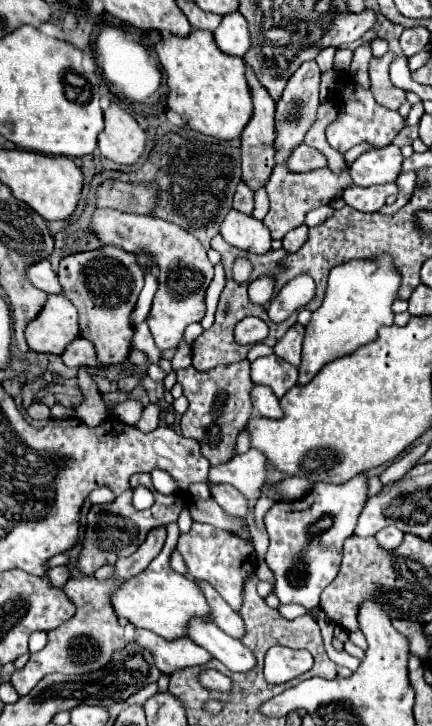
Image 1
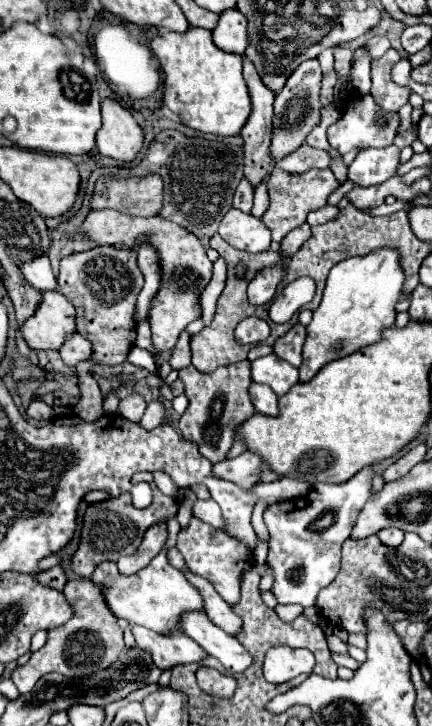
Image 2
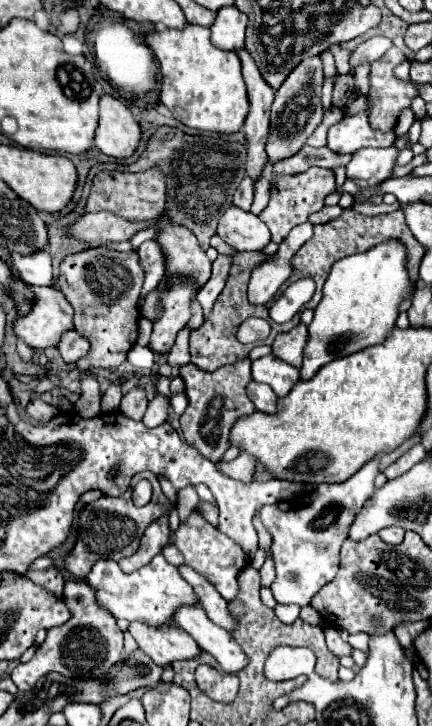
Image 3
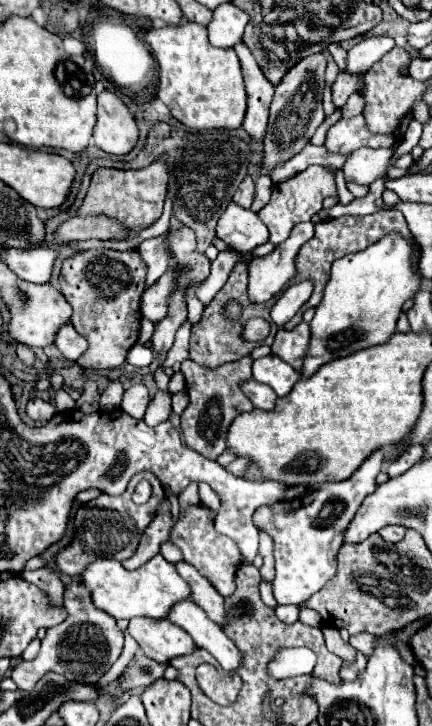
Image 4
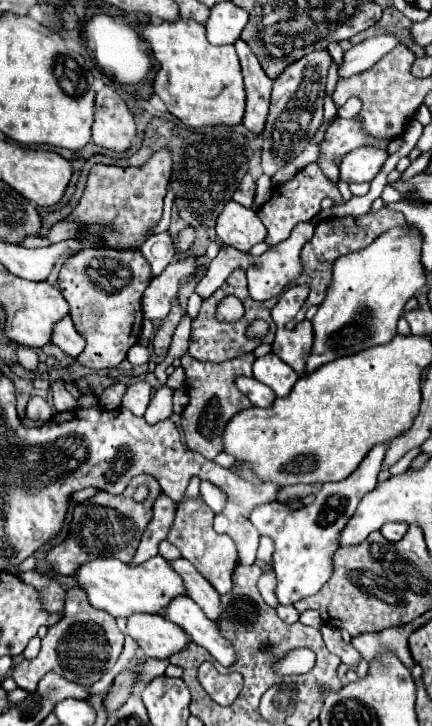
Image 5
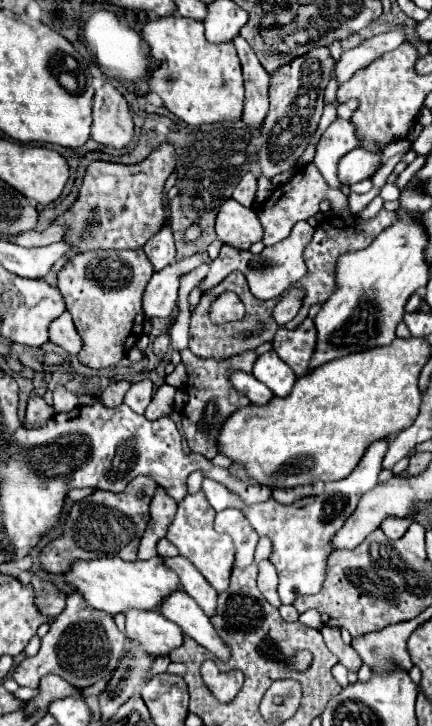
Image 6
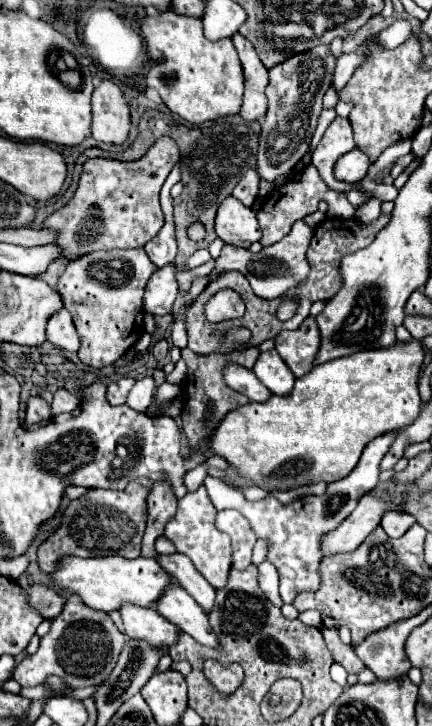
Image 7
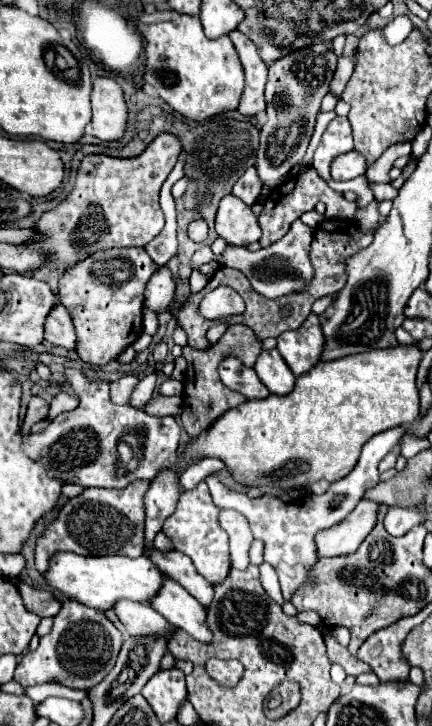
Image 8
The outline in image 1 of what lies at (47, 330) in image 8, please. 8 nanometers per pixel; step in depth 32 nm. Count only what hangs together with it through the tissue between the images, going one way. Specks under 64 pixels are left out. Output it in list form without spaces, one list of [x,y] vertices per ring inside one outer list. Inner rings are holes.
[[[82,336],[72,340],[72,344],[68,344],[68,348],[62,352],[62,360],[70,368],[78,368],[78,366],[102,366],[102,364],[96,362],[96,354],[94,354],[92,342],[82,338]]]

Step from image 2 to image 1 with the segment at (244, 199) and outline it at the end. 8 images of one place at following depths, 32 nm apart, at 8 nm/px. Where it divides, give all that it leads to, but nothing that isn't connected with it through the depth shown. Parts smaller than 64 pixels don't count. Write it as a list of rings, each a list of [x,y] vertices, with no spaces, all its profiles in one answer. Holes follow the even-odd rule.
[[[238,184],[236,194],[234,194],[234,208],[244,212],[244,214],[252,214],[254,208],[254,192],[248,188],[248,184]]]

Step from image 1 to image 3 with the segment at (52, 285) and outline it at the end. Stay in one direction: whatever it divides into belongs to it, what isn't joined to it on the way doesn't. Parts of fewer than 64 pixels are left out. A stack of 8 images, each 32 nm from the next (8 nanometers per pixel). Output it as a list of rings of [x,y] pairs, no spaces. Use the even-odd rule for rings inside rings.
[[[48,250],[32,252],[28,256],[12,252],[8,264],[18,272],[20,280],[34,286],[52,286],[52,254]]]

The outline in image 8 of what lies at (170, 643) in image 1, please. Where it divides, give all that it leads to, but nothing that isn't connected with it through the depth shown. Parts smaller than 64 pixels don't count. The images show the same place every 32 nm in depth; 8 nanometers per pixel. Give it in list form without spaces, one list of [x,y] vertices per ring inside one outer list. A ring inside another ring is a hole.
[[[118,600],[114,612],[130,636],[156,636],[156,634],[160,634],[164,638],[170,638],[174,632],[174,626],[170,626],[148,604],[136,604],[134,600]]]

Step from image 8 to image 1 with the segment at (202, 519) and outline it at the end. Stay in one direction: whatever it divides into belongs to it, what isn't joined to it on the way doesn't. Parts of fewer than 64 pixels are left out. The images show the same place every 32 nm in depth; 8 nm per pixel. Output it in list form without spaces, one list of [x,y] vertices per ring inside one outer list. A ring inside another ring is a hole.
[[[192,522],[190,532],[180,534],[176,550],[184,556],[184,562],[188,566],[188,574],[192,578],[210,582],[216,588],[216,592],[234,610],[240,610],[244,578],[256,568],[254,546],[250,548],[250,544],[246,540],[242,540],[242,538],[238,538],[238,536],[226,532],[226,530],[218,530],[210,524],[202,524],[202,522]]]

